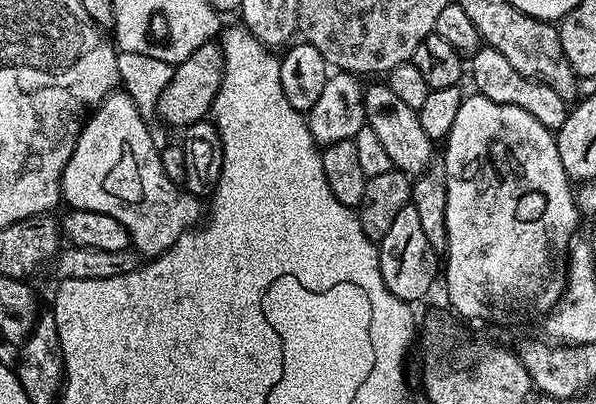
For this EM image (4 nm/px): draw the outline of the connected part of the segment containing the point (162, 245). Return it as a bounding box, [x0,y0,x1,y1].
[61,91,205,259]

